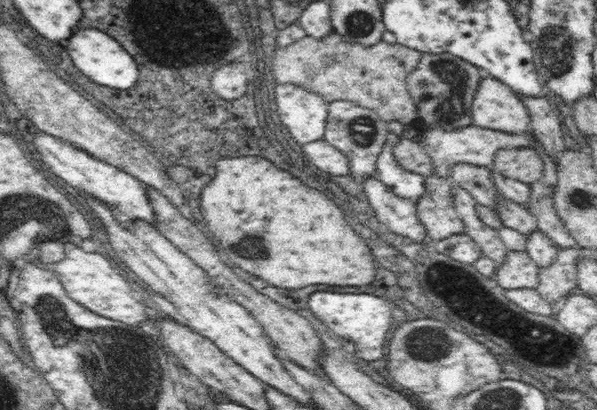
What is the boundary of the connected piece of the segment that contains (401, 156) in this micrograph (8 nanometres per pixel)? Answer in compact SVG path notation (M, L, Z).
M399 139L399 143L393 147L393 156L406 171L421 175L430 176L433 169L433 160L427 155L423 147L410 139Z

